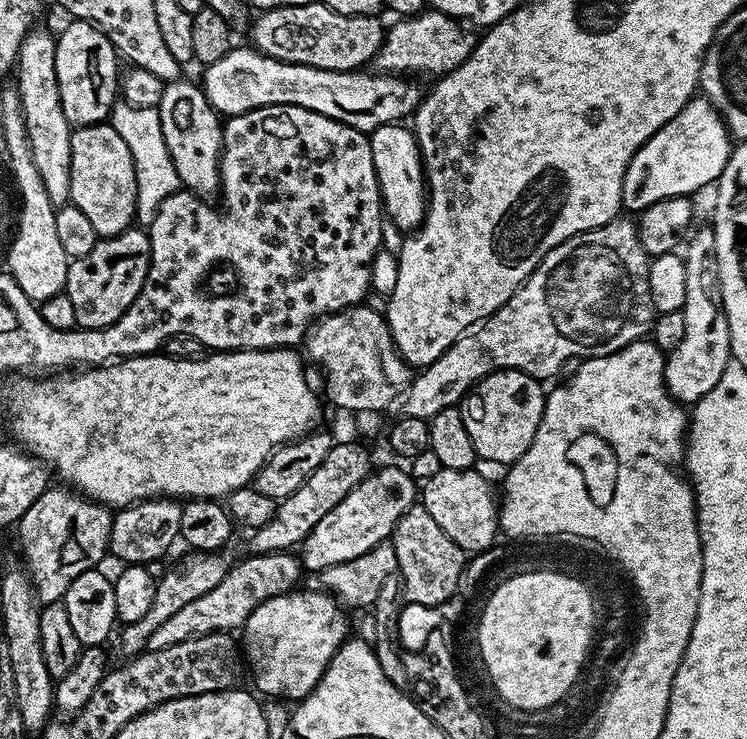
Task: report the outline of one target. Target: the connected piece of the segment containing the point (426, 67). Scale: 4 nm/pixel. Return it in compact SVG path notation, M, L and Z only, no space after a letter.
M421 10L415 16L397 19L397 24L387 29L384 44L378 50L375 67L384 74L411 74L420 78L425 72L431 78L439 78L453 72L476 48L477 33L464 32L465 25L435 10Z

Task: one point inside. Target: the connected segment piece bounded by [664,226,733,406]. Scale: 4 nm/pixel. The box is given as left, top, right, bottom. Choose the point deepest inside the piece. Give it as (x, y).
(690, 372)

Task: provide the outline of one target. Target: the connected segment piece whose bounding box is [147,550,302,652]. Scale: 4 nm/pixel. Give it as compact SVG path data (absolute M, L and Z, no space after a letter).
M288 550L248 554L245 560L236 560L218 586L187 603L182 610L166 618L166 622L150 634L147 651L162 650L166 646L174 646L174 642L186 642L186 638L202 634L231 633L233 630L243 629L250 614L254 614L254 610L262 606L262 602L293 591L299 585L296 583L300 580L300 572L302 573L302 565L299 559Z

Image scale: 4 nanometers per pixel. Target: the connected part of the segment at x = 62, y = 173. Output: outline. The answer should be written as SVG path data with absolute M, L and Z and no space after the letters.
M33 27L22 42L20 53L16 56L14 87L20 95L32 161L42 178L42 186L50 202L59 206L69 203L70 142L74 128L69 124L66 114L62 114L62 94L58 94L58 74L54 70L56 36L40 27Z

